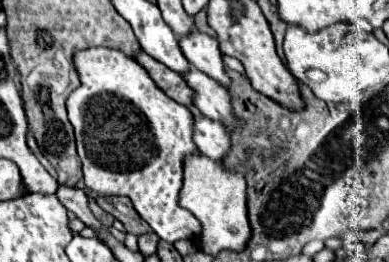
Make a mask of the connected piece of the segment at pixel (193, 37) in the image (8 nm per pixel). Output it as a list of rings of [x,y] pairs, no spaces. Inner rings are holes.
[[[195,30],[189,36],[179,38],[179,44],[181,44],[185,58],[191,62],[191,66],[205,72],[209,78],[215,78],[215,82],[219,82],[221,86],[227,88],[229,78],[227,78],[227,70],[223,66],[219,42],[215,38]]]

